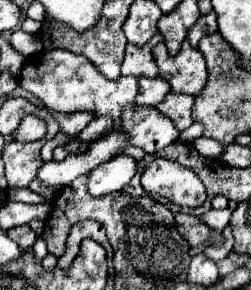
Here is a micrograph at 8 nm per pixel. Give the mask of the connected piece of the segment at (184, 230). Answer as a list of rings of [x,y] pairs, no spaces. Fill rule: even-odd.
[[[179,212],[179,214],[175,216],[175,224],[177,224],[179,234],[181,234],[191,246],[199,246],[199,244],[205,244],[205,242],[219,246],[219,244],[225,242],[225,238],[221,236],[221,230],[209,228],[209,226],[207,226],[201,218],[197,218],[197,216]]]

